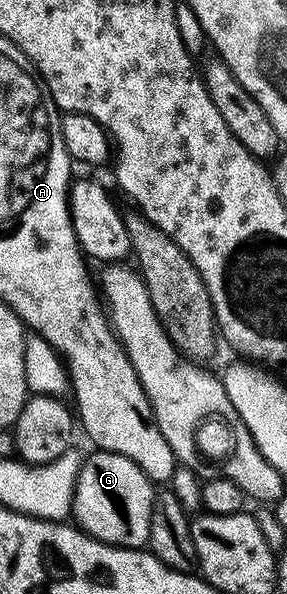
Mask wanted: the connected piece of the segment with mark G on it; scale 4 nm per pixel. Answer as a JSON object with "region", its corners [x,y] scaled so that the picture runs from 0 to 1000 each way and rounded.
{"region":[[[352,758],[324,763],[289,769],[265,806],[247,867],[261,887],[359,916],[498,924],[523,906],[533,810],[446,769]]]}

